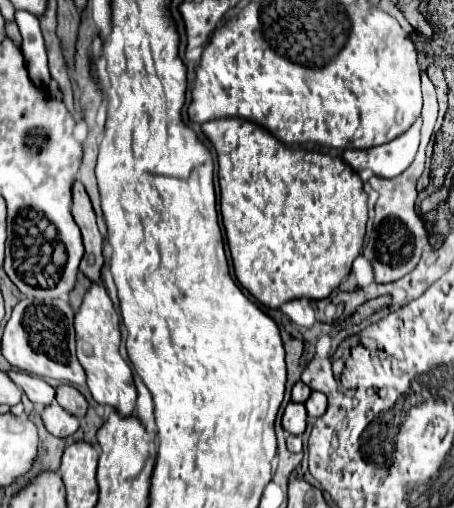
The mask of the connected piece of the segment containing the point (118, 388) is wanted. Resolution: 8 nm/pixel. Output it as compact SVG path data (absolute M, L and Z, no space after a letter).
M92 286L74 318L78 360L86 370L88 388L92 398L102 406L112 406L120 416L132 416L136 408L136 386L132 380L132 370L120 356L120 318L108 298L104 286Z

